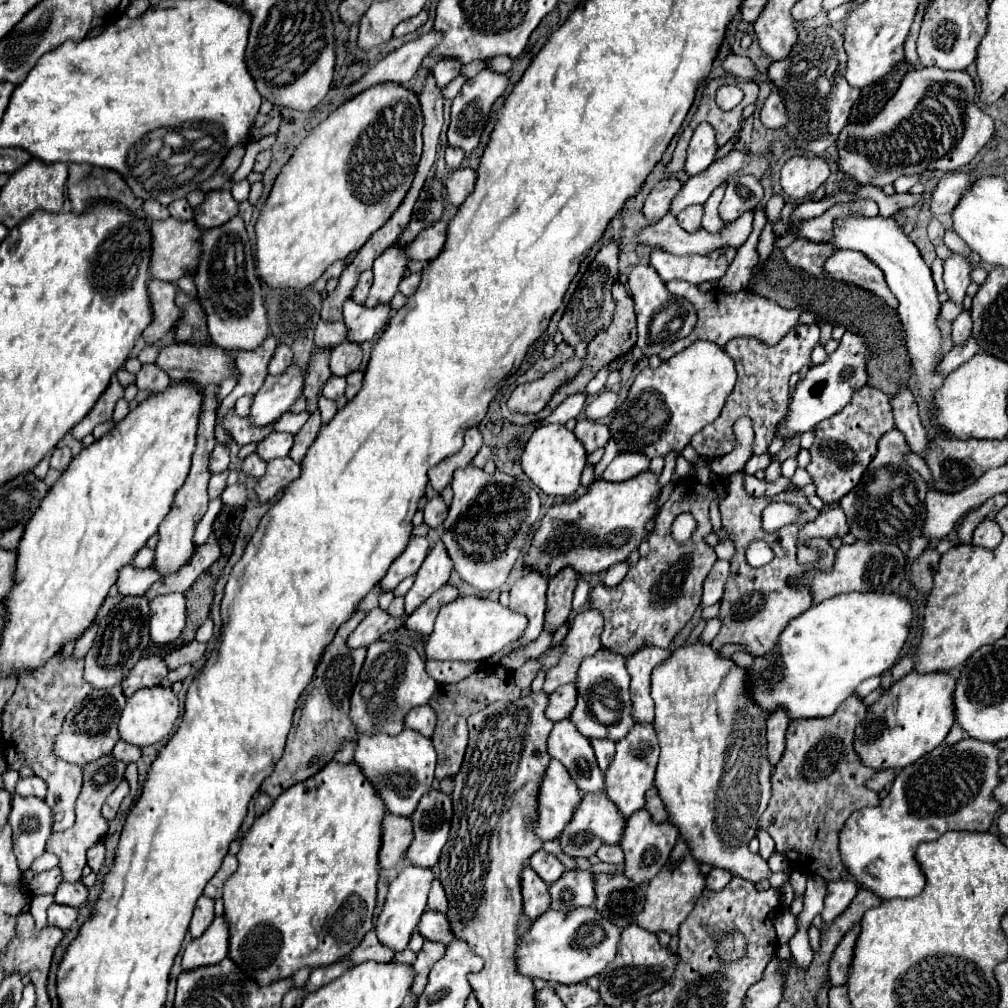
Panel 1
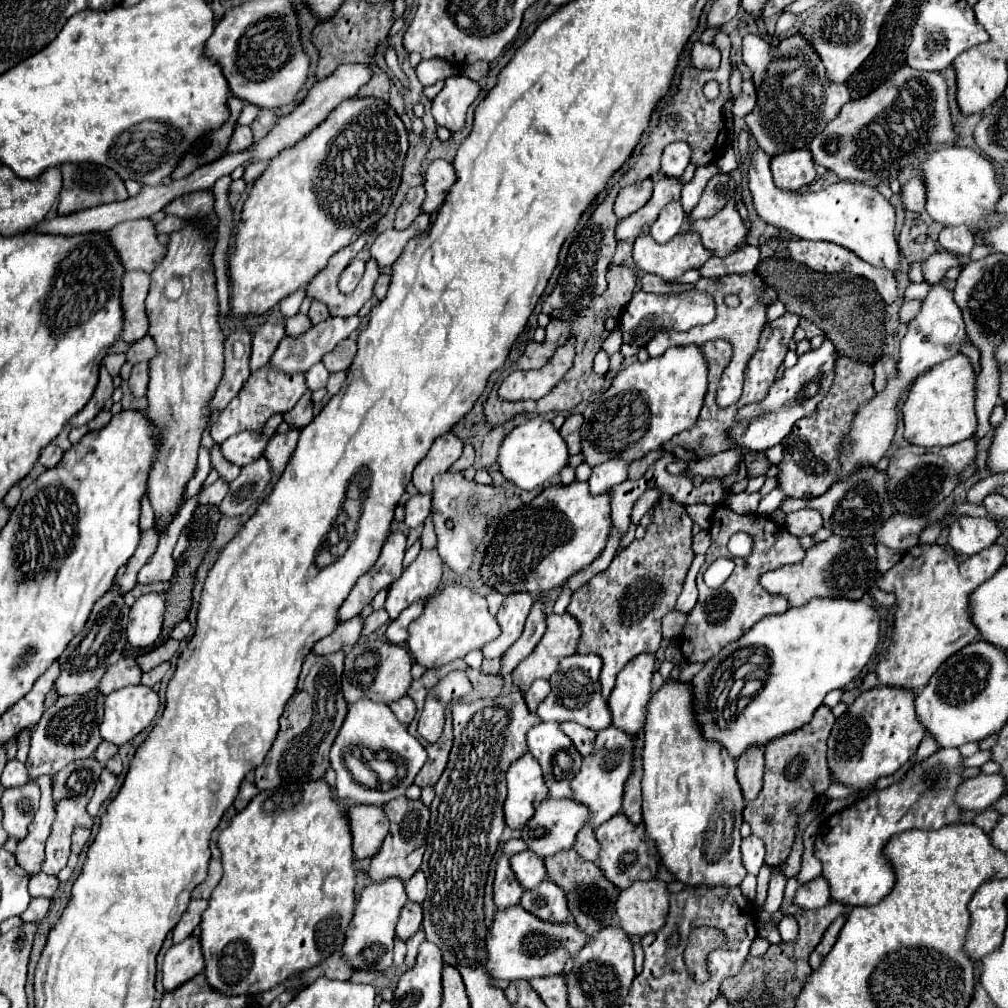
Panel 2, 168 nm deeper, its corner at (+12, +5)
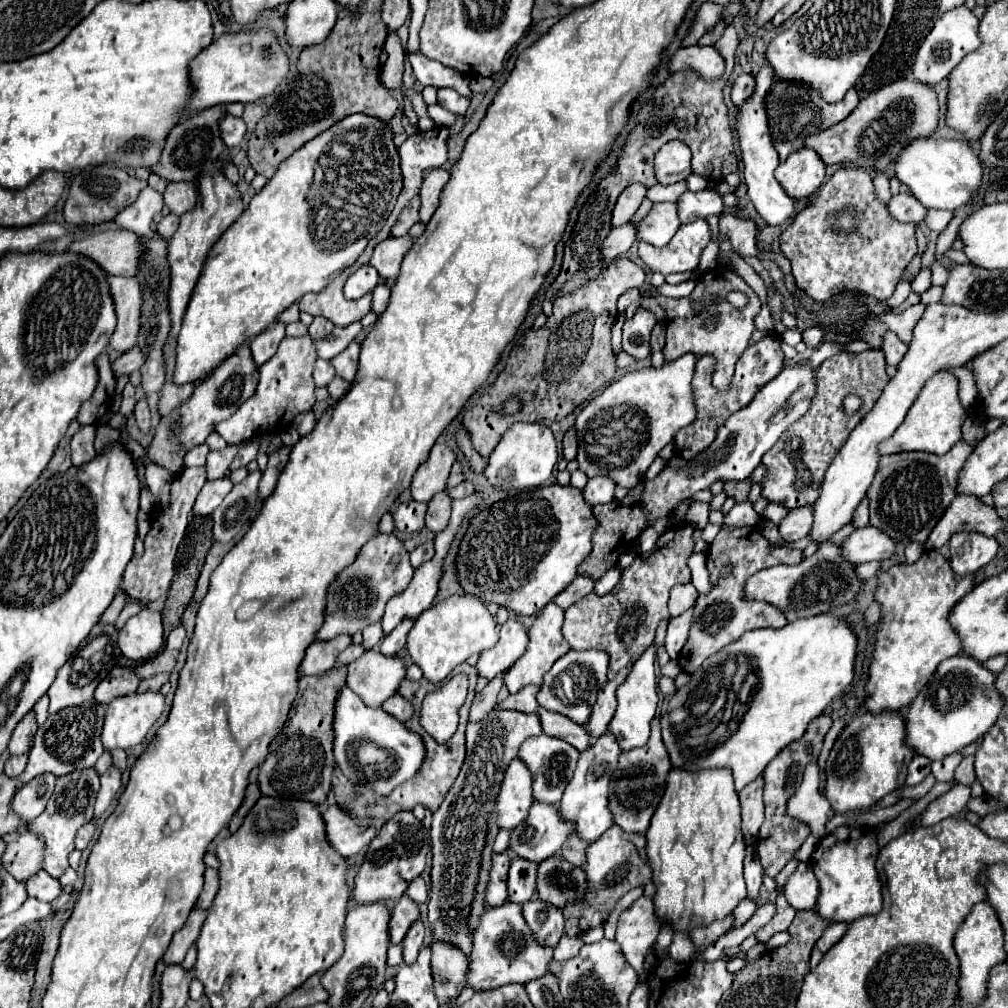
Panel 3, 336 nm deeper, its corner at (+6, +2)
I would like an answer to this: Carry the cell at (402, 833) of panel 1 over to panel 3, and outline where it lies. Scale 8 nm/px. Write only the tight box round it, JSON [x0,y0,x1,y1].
[322,804,376,858]

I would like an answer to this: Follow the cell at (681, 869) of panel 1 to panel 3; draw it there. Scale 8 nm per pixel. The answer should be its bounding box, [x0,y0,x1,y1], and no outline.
[614,896,660,978]

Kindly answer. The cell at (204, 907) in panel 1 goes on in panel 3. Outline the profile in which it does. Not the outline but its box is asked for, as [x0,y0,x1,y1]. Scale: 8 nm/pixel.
[162,908,208,964]

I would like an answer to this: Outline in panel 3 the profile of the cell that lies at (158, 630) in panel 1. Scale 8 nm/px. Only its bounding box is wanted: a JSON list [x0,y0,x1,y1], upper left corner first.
[118,608,164,660]

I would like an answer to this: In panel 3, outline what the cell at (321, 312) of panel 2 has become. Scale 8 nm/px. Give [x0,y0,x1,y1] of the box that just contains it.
[310,318,334,340]

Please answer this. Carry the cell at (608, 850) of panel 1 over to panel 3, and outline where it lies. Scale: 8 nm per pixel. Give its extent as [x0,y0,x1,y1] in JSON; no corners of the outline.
[560,834,588,866]

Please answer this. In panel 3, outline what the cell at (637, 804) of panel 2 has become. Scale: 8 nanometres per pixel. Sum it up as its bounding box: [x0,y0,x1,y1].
[608,718,670,832]

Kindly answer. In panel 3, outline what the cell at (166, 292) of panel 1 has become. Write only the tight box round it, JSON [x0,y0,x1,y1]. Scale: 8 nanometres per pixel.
[108,276,140,352]

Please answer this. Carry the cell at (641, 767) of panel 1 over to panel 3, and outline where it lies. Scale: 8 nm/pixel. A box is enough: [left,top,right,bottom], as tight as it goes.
[558,732,622,842]

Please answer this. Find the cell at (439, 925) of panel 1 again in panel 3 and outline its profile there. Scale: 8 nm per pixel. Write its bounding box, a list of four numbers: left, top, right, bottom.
[390,894,420,944]

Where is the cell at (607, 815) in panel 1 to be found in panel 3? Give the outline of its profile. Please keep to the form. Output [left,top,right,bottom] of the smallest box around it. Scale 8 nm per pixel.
[508,802,570,864]

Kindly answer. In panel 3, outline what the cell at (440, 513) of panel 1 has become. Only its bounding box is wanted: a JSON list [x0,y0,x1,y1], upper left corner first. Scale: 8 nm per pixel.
[392,502,426,534]

